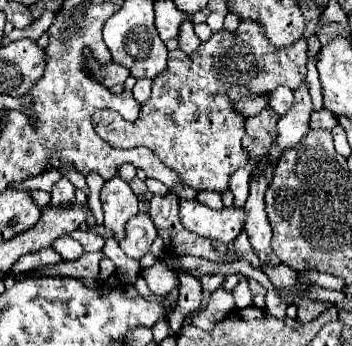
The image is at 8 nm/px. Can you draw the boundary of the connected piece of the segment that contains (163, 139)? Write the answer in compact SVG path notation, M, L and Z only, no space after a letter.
M242 21L240 27L232 33L220 31L212 35L206 43L196 49L196 53L186 55L182 49L174 49L168 53L168 67L162 71L154 83L152 83L152 95L142 105L140 115L134 123L124 121L116 111L102 109L96 111L92 117L92 125L96 133L110 143L112 147L148 147L152 149L160 161L178 171L182 175L184 185L194 189L208 189L208 191L226 191L230 175L246 165L246 151L242 149L242 137L244 137L244 117L238 115L232 105L234 101L246 97L246 95L266 95L272 93L278 85L286 87L298 87L300 81L306 79L306 51L308 43L304 39L292 43L284 49L274 49L266 35L262 33L262 27L256 21Z

